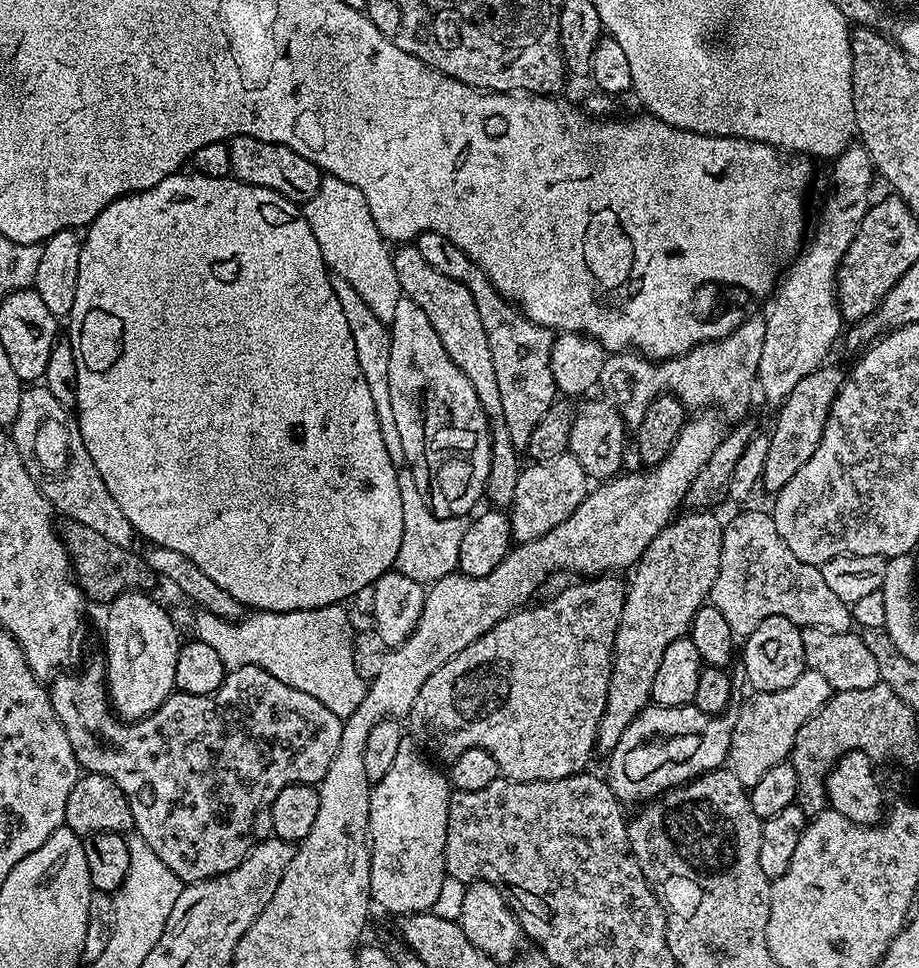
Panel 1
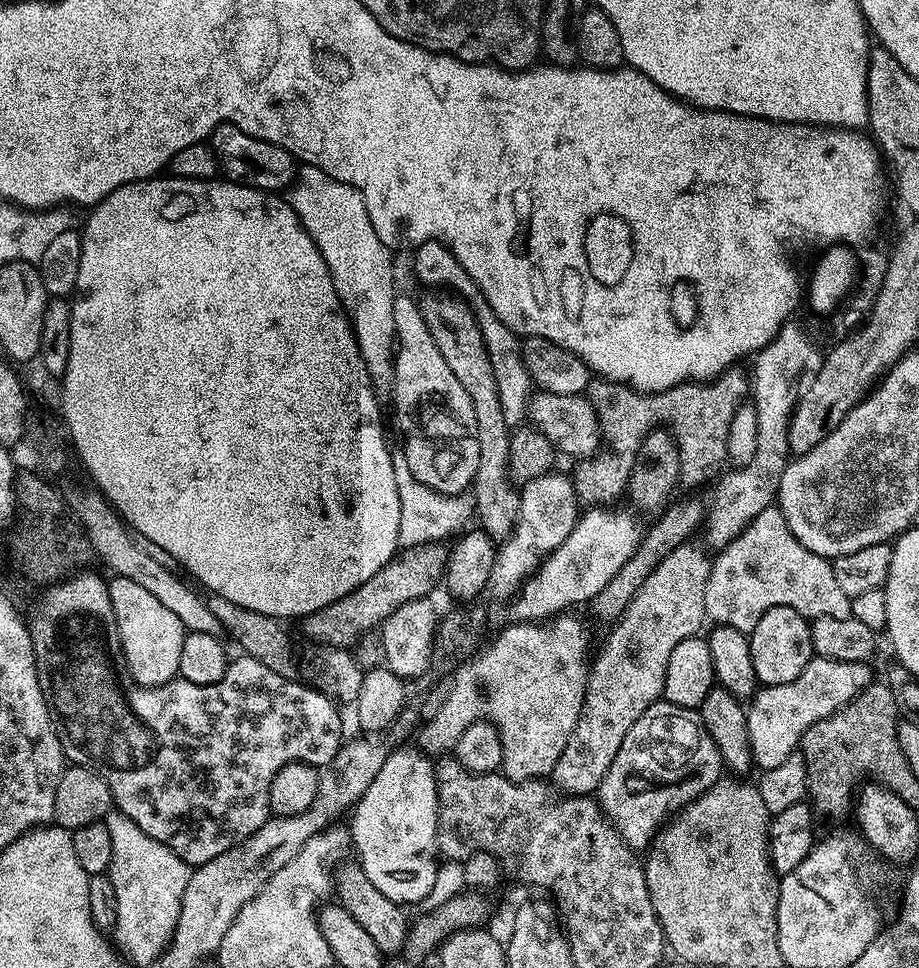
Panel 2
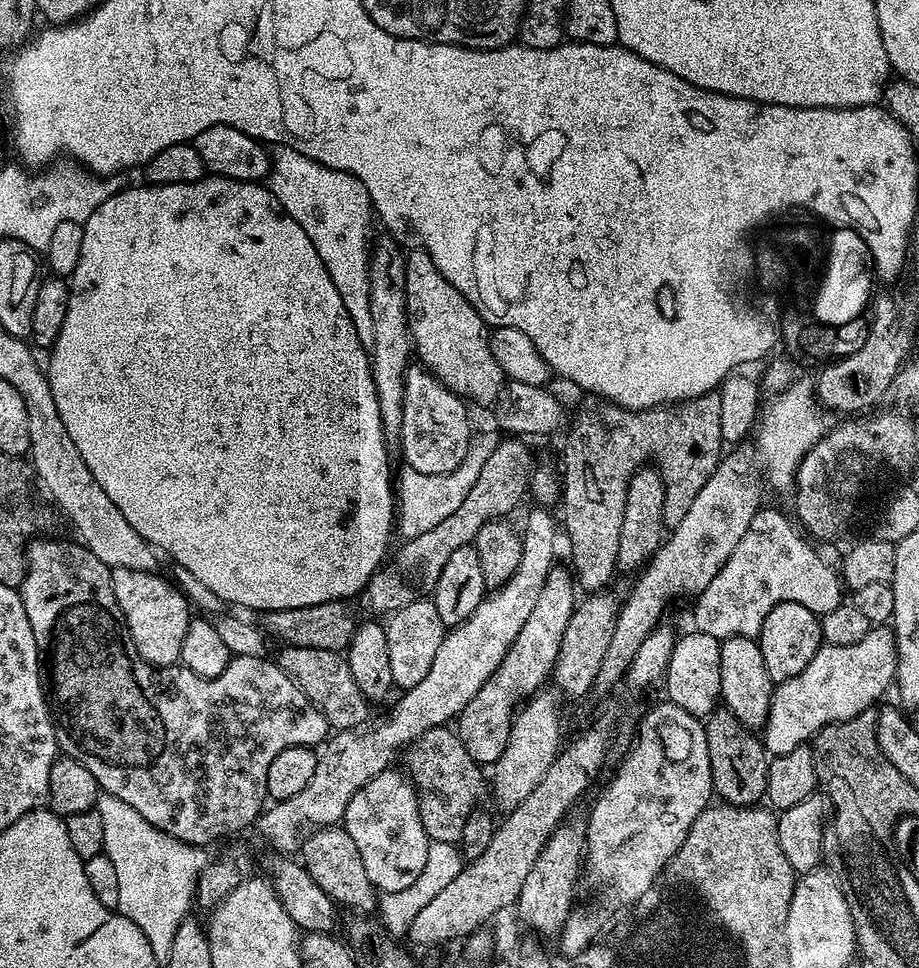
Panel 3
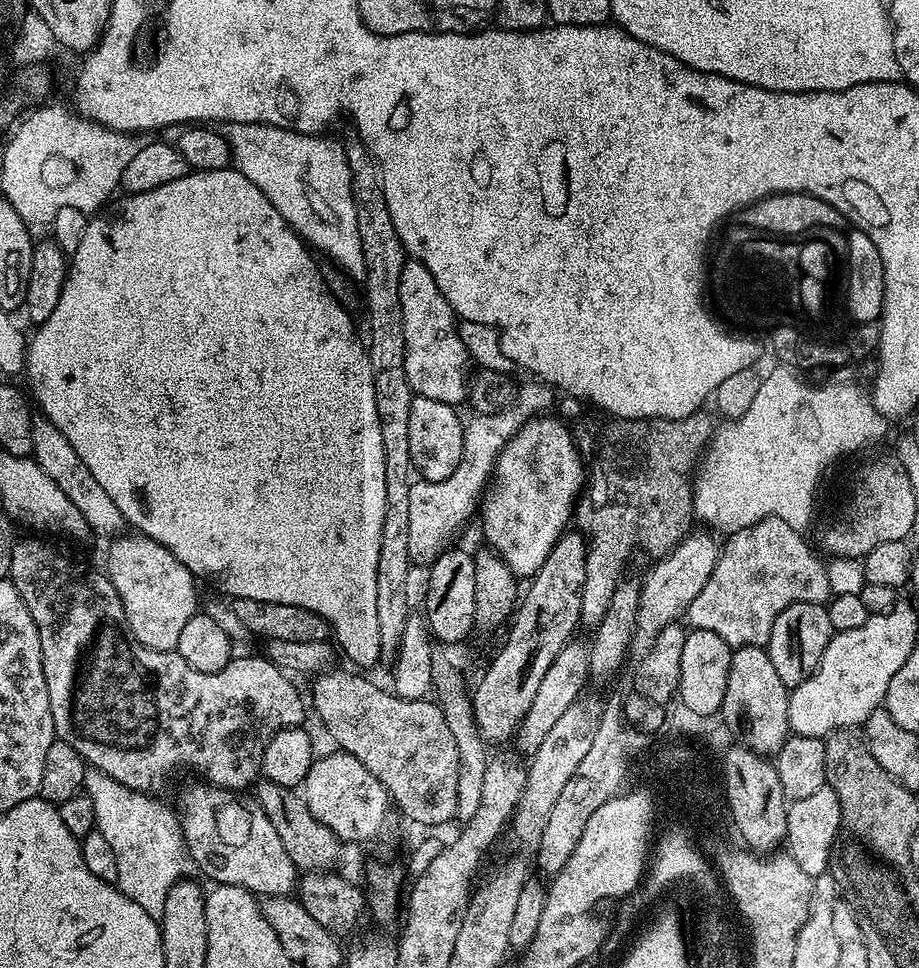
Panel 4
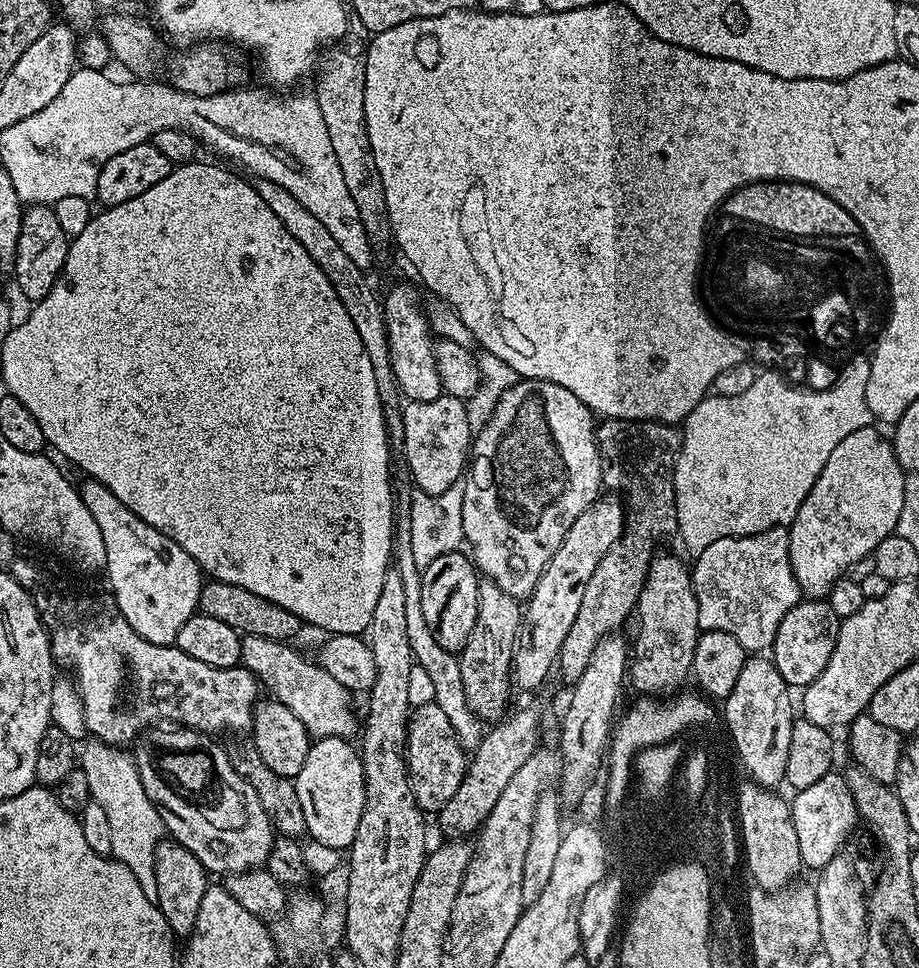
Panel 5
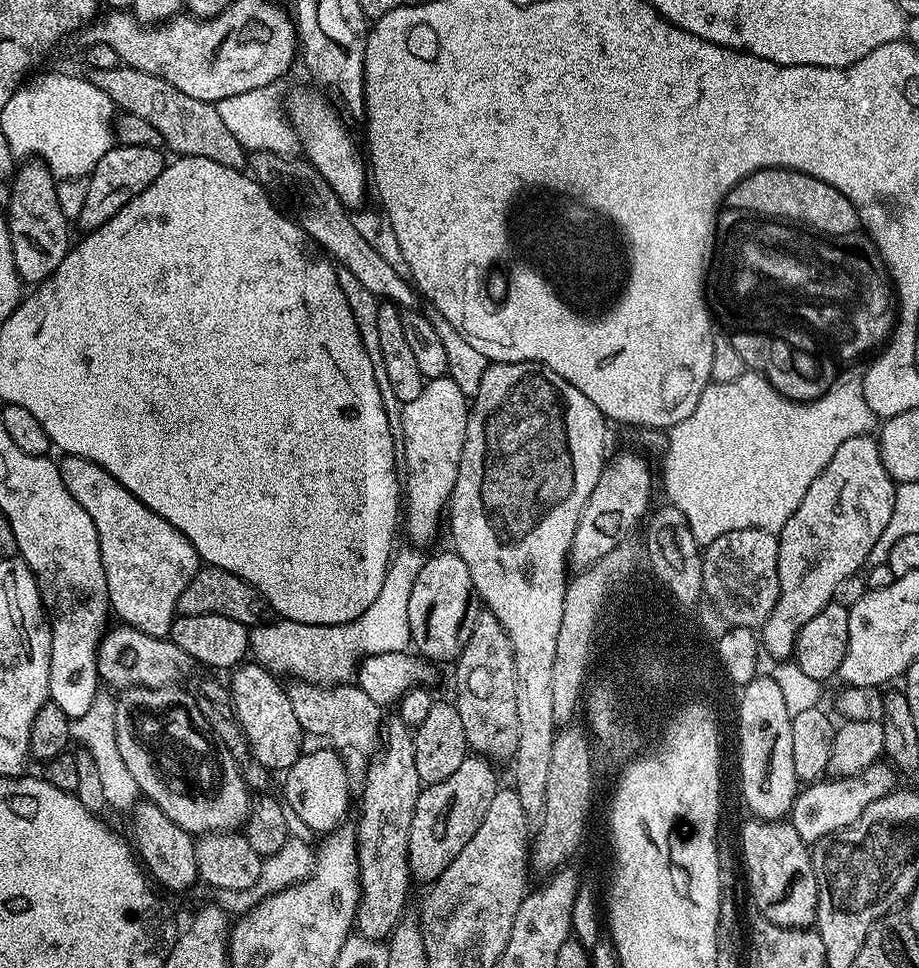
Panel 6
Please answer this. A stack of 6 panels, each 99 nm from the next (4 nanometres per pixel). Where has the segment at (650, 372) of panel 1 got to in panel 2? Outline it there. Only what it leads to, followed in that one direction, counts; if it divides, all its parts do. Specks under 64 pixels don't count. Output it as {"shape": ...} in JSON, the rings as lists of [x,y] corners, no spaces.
{"shape":[[[733,366],[728,371],[721,373],[715,380],[703,382],[685,382],[674,386],[670,390],[661,392],[640,392],[631,388],[629,384],[619,384],[613,380],[592,378],[588,381],[586,393],[590,406],[594,406],[596,417],[600,423],[600,434],[603,440],[600,451],[595,452],[586,460],[581,460],[570,472],[572,485],[576,491],[576,498],[584,506],[608,506],[619,496],[623,497],[628,490],[630,470],[634,466],[634,458],[638,458],[638,446],[655,428],[661,426],[671,432],[680,447],[680,484],[683,487],[696,488],[699,484],[715,481],[721,475],[722,469],[728,460],[728,435],[730,422],[734,418],[737,407],[745,403],[750,392],[750,376],[740,366]]]}

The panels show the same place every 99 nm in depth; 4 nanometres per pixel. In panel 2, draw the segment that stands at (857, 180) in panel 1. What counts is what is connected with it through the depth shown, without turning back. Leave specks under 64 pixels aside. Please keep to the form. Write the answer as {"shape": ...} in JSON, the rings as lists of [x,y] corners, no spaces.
{"shape":[[[795,322],[783,324],[776,337],[755,353],[756,365],[750,368],[750,402],[758,414],[758,450],[748,464],[733,467],[733,472],[725,471],[715,481],[716,493],[702,528],[709,549],[725,548],[762,510],[773,507],[779,497],[782,474],[790,459],[788,423],[804,385],[818,374],[821,359],[822,348],[820,352],[819,346]]]}

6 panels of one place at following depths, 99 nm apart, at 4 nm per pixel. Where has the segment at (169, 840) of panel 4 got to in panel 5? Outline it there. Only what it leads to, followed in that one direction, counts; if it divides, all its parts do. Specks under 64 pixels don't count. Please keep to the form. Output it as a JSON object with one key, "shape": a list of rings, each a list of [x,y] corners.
{"shape":[[[92,738],[79,749],[78,766],[86,774],[86,782],[90,782],[92,800],[102,806],[107,815],[113,842],[111,855],[121,860],[130,870],[130,874],[138,878],[138,886],[142,886],[142,894],[155,897],[156,847],[165,839],[166,829],[160,811],[154,806],[154,802],[150,802],[142,786],[142,778],[136,769],[135,759],[124,752],[127,751],[123,747],[104,744],[101,740]]]}

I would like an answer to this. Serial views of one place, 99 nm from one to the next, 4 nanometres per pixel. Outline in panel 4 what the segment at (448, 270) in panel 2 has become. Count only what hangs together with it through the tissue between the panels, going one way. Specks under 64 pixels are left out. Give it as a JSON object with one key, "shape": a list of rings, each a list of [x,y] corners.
{"shape":[[[405,259],[398,302],[402,304],[402,334],[406,334],[406,378],[413,393],[434,398],[434,402],[463,405],[468,398],[470,361],[460,337],[458,317],[422,262]]]}

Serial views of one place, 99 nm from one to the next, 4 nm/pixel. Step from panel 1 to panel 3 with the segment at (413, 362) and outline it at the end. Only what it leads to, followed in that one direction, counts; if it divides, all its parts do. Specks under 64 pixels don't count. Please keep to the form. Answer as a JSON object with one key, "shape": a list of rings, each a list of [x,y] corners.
{"shape":[[[423,366],[409,367],[404,379],[404,405],[399,451],[404,451],[403,463],[422,474],[446,475],[466,458],[470,431],[468,408],[437,376]]]}

